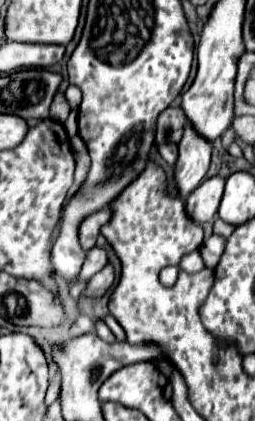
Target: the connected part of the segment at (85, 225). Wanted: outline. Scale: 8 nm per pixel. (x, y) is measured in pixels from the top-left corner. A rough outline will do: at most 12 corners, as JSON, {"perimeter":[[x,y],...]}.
{"perimeter":[[100,209],[80,227],[84,251],[96,245],[100,227],[112,219],[112,209]]}

